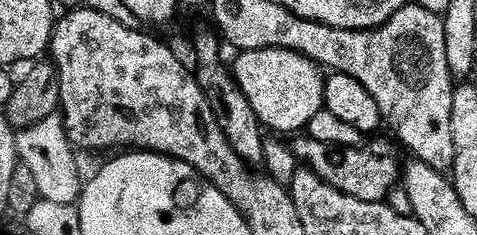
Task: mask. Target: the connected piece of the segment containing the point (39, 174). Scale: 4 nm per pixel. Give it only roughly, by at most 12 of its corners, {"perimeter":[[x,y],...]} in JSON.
{"perimeter":[[57,115],[20,130],[41,200],[77,205],[83,176]]}

